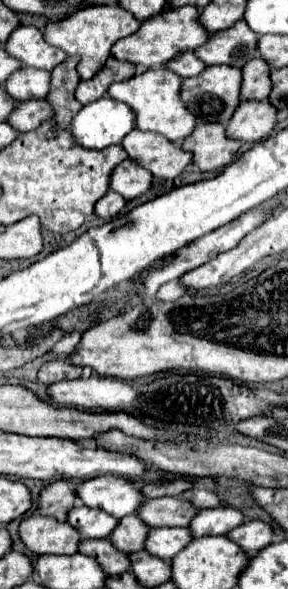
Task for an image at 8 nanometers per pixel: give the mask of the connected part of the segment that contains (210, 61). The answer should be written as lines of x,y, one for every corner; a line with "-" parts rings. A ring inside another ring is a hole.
238,20
232,28
210,34
210,40
202,48
196,48
196,56
208,66
228,64
242,68
258,56
258,36
244,20

